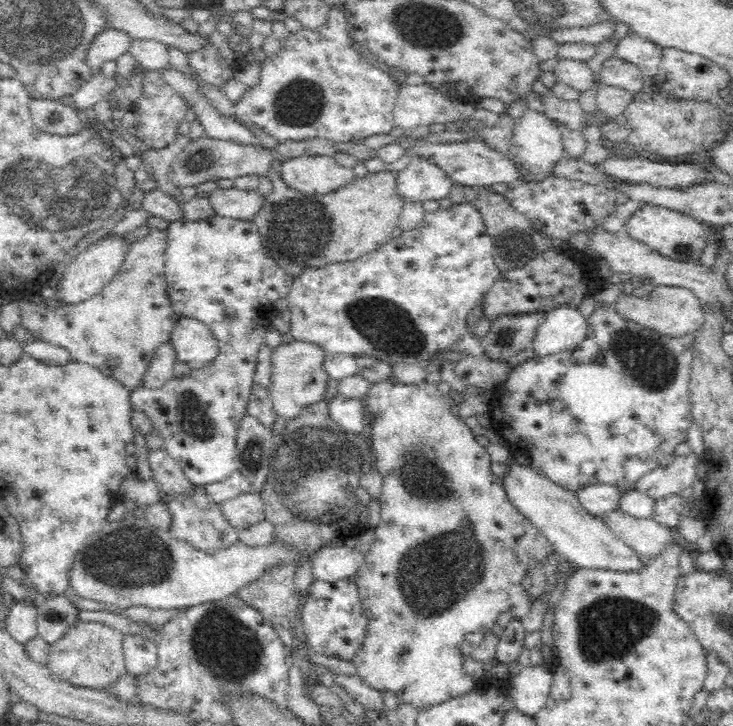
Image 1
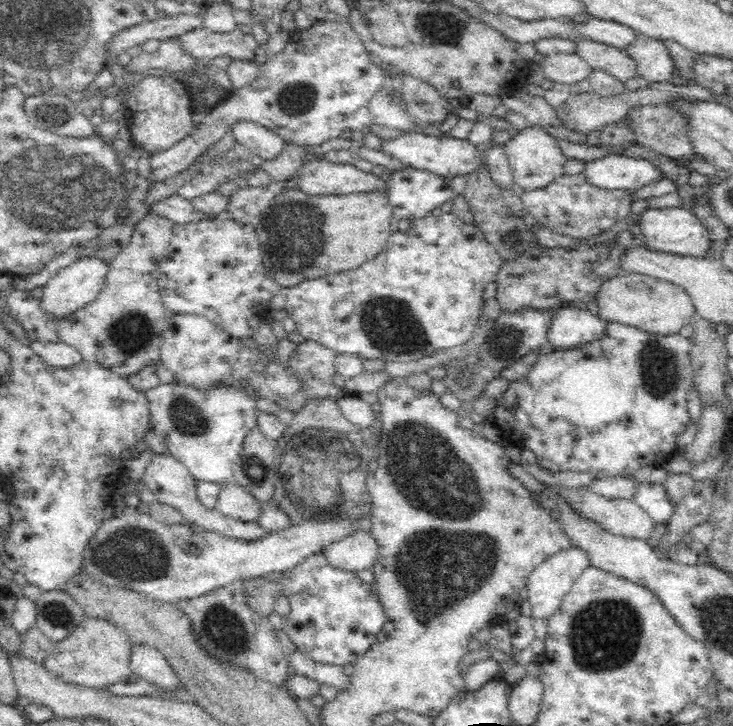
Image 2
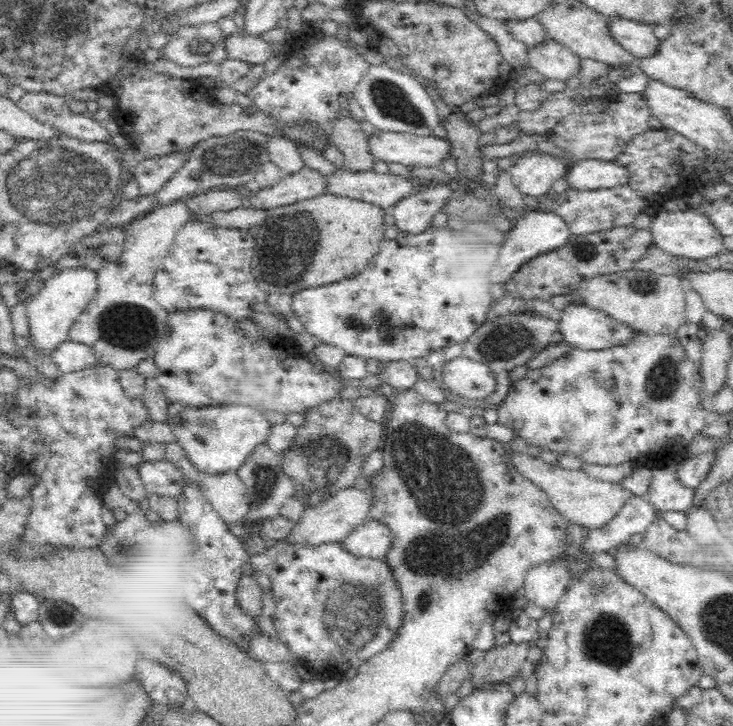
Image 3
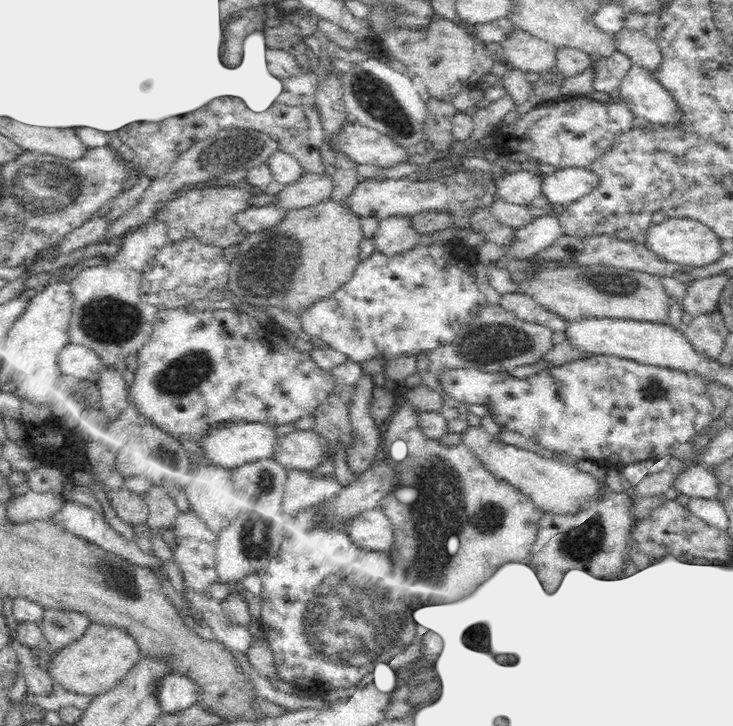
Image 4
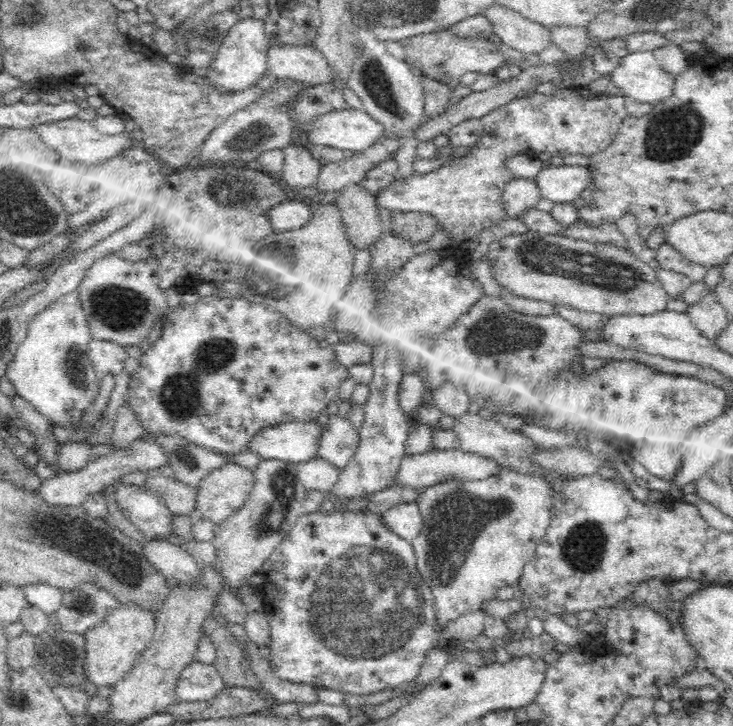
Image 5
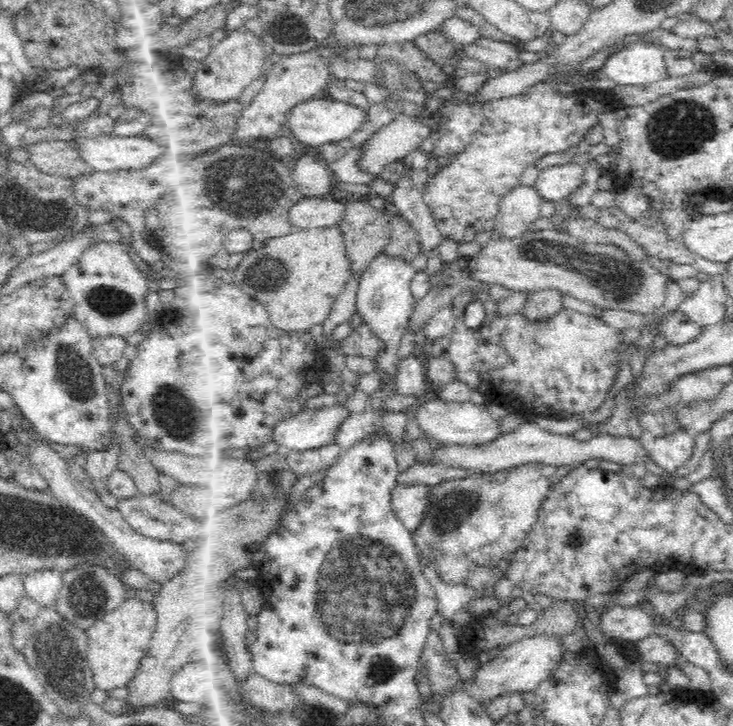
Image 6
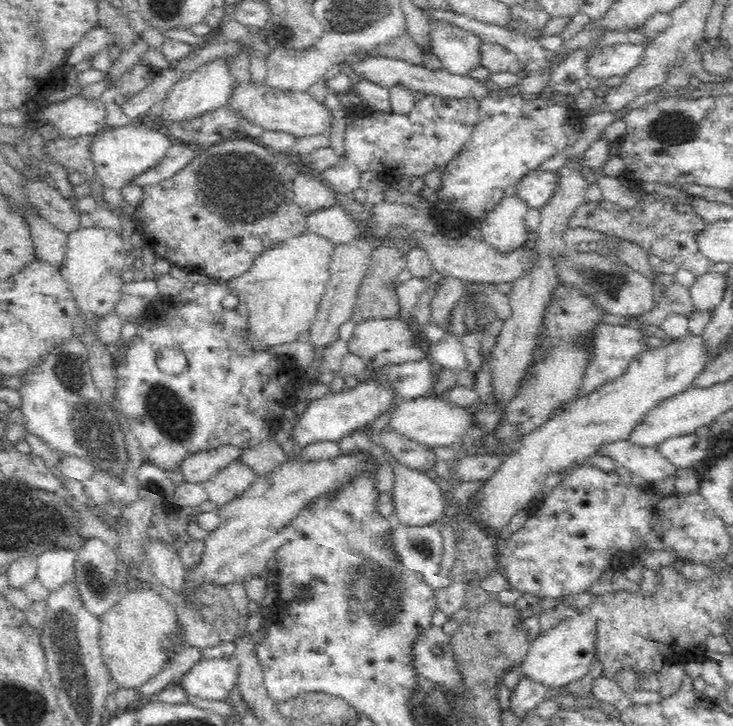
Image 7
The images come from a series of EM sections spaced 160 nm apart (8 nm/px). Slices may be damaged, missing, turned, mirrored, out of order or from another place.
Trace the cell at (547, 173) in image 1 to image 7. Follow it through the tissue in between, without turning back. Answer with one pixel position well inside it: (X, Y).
(503, 230)

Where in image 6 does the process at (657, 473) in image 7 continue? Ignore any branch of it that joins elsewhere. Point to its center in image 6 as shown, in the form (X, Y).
(529, 443)

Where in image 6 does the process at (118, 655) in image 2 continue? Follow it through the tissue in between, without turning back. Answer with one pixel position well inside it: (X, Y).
(117, 644)

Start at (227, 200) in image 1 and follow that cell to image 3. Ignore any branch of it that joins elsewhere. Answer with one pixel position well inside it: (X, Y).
(291, 189)

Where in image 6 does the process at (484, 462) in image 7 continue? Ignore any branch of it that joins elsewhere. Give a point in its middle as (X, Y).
(433, 474)

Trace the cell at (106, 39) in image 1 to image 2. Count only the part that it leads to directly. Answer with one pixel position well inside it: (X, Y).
(183, 23)

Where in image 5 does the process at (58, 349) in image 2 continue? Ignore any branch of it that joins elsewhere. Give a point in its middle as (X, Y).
(109, 358)

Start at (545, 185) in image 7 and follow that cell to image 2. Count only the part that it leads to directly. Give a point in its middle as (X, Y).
(611, 172)

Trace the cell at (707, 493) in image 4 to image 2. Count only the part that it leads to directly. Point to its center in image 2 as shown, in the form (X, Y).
(653, 497)

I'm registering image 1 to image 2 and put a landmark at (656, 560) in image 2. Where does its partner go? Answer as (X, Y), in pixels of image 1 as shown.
(656, 560)

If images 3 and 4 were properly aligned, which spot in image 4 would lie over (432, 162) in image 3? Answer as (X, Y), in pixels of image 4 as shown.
(421, 167)

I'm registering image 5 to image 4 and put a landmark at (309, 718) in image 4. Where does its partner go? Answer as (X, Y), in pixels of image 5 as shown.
(318, 711)

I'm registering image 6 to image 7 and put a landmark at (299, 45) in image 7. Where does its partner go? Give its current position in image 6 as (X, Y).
(307, 42)

